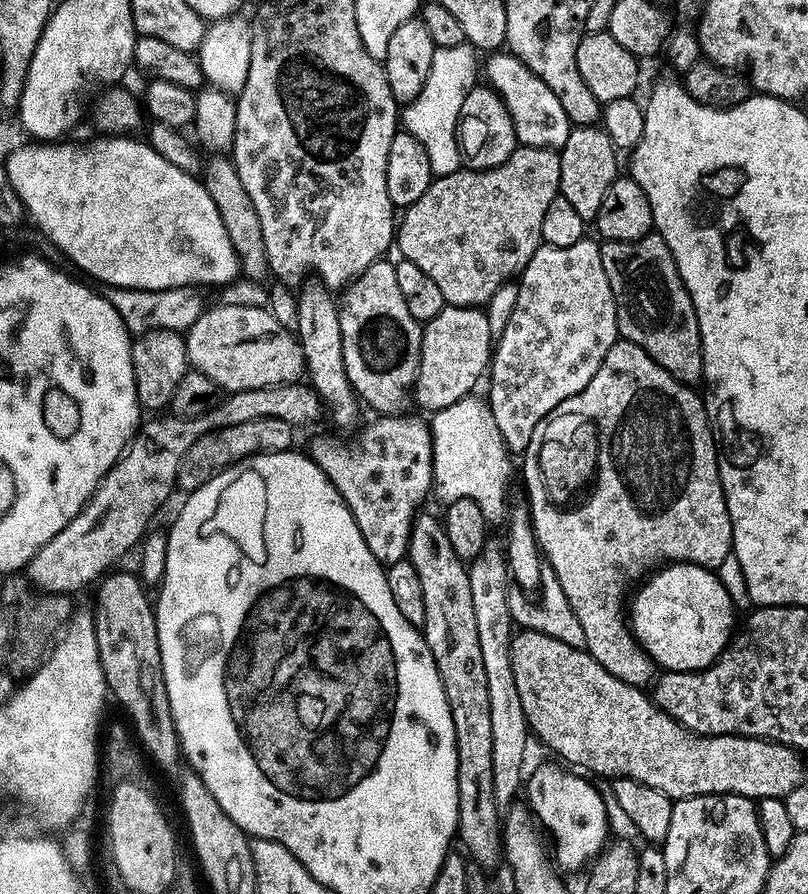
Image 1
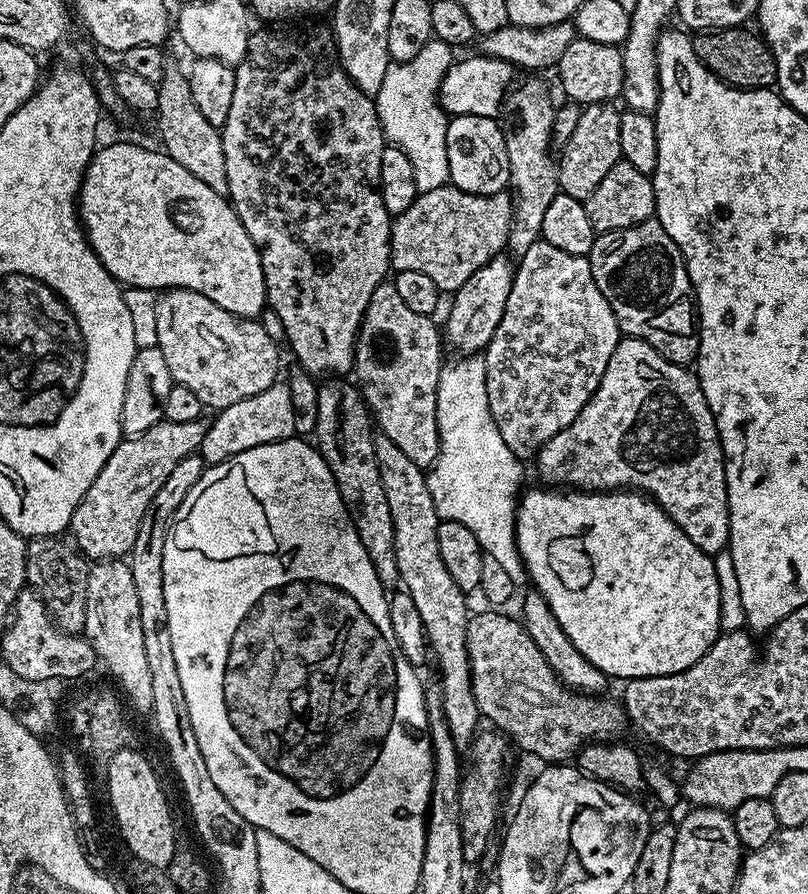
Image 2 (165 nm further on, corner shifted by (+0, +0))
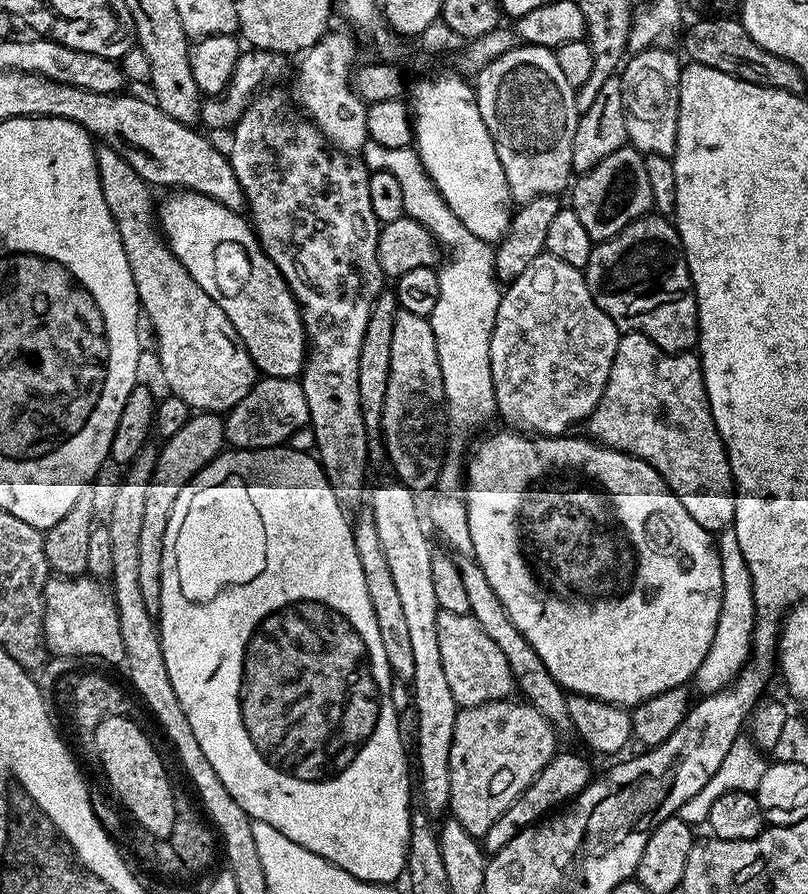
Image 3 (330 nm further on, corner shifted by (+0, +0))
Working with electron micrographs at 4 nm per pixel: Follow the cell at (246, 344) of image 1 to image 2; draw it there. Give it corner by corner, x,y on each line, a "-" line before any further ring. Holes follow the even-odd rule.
174,288
165,291
157,302
156,347
162,350
162,358
166,358
166,366
170,366
173,381
190,389
204,404
205,409
219,410
242,398
262,394
262,390
277,383
280,352
276,349
271,334
260,322
256,318
230,314
222,310
222,306
210,302
210,298
191,292
189,288

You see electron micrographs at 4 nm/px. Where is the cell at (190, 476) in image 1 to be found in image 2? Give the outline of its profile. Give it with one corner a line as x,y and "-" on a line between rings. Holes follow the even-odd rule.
284,382
274,383
266,390
262,390
262,394
242,398
230,406
219,409
213,416
216,417
211,417
198,449
198,455
208,466
221,464
234,454
242,454
242,450
250,450
254,446
287,440
295,430
290,390

